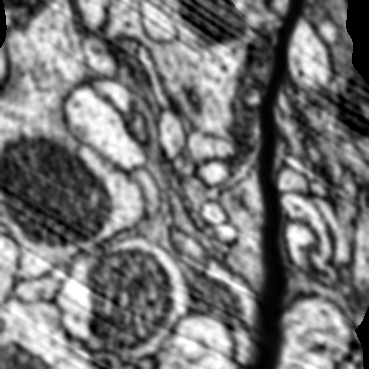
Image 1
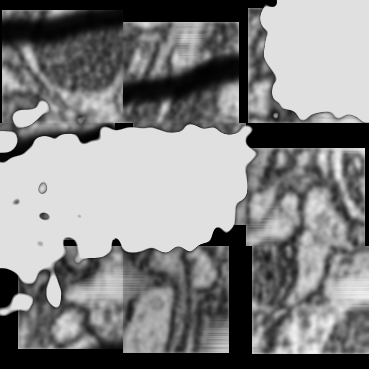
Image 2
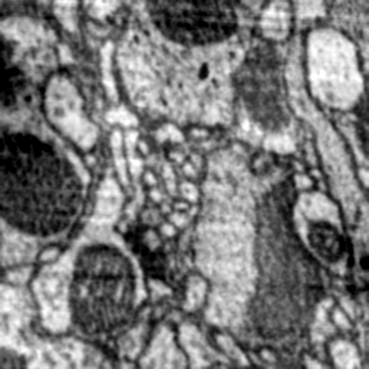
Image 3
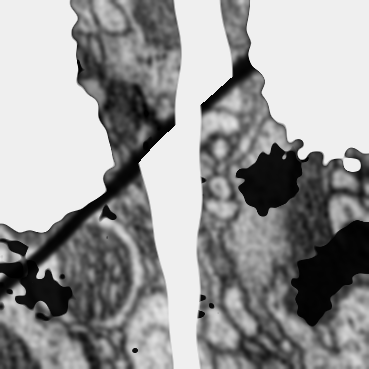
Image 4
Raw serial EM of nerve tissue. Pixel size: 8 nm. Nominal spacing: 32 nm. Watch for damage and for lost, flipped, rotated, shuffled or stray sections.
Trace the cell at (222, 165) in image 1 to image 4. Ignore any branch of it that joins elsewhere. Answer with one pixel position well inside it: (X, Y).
(219, 150)

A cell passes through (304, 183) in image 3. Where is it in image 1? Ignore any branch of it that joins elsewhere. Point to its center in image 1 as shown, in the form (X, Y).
(286, 181)

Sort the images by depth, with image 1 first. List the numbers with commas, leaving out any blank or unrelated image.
1, 4, 2, 3

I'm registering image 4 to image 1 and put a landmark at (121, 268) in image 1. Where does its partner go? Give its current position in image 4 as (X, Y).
(85, 243)

